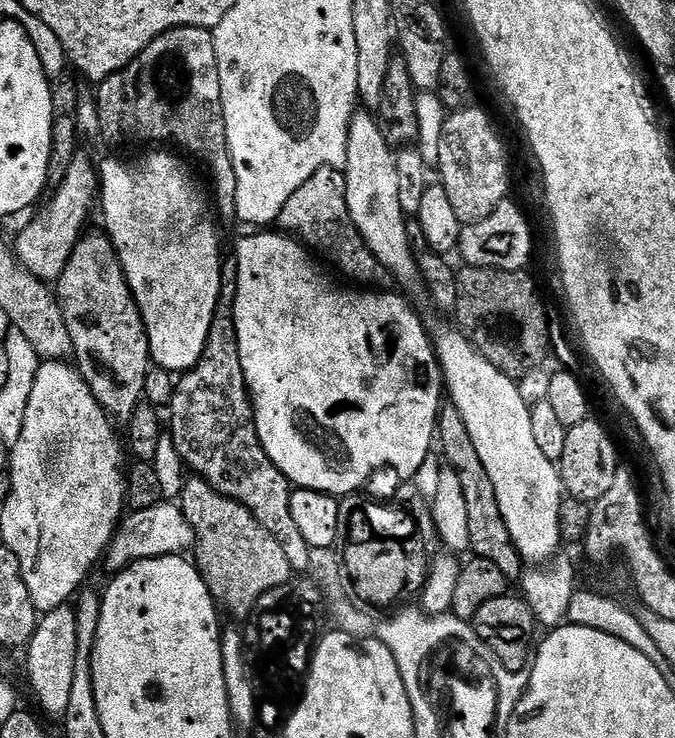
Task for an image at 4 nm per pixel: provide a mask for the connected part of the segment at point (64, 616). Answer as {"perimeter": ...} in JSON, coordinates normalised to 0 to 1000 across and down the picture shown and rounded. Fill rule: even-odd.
{"perimeter":[[[96,821],[64,831],[39,874],[41,883],[41,927],[53,942],[53,954],[73,970],[87,977],[104,953],[104,934],[110,930],[110,897],[116,881],[116,843],[111,822]]]}

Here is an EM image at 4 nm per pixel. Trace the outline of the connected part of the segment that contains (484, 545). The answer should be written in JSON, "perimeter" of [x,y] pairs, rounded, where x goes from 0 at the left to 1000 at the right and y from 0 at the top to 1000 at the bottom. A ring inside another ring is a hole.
{"perimeter":[[[667,545],[653,551],[646,572],[646,583],[649,607],[658,611],[655,618],[662,633],[681,642],[684,671],[690,675],[690,692],[696,706],[698,747],[713,759],[732,762],[732,767],[738,767],[738,772],[747,780],[754,783],[769,782],[773,775],[773,760],[756,724],[750,718],[744,691],[738,691],[732,656],[726,653],[726,642],[720,642],[720,631],[714,631],[714,621],[708,621],[708,612],[702,610],[702,599],[696,599],[696,585],[690,583],[690,572],[684,572],[684,564],[679,561],[679,556]]]}

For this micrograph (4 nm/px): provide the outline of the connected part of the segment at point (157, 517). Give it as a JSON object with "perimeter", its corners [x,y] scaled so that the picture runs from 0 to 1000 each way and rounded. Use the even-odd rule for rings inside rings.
{"perimeter":[[[239,680],[216,691],[191,695],[179,703],[151,756],[151,764],[153,768],[157,767],[160,776],[170,778],[182,775],[201,760],[277,749],[286,737],[284,715],[271,701],[265,682]]]}

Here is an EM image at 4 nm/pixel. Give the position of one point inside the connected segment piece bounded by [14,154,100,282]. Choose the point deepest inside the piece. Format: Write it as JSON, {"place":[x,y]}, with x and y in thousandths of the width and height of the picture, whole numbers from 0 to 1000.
{"place":[64,337]}

